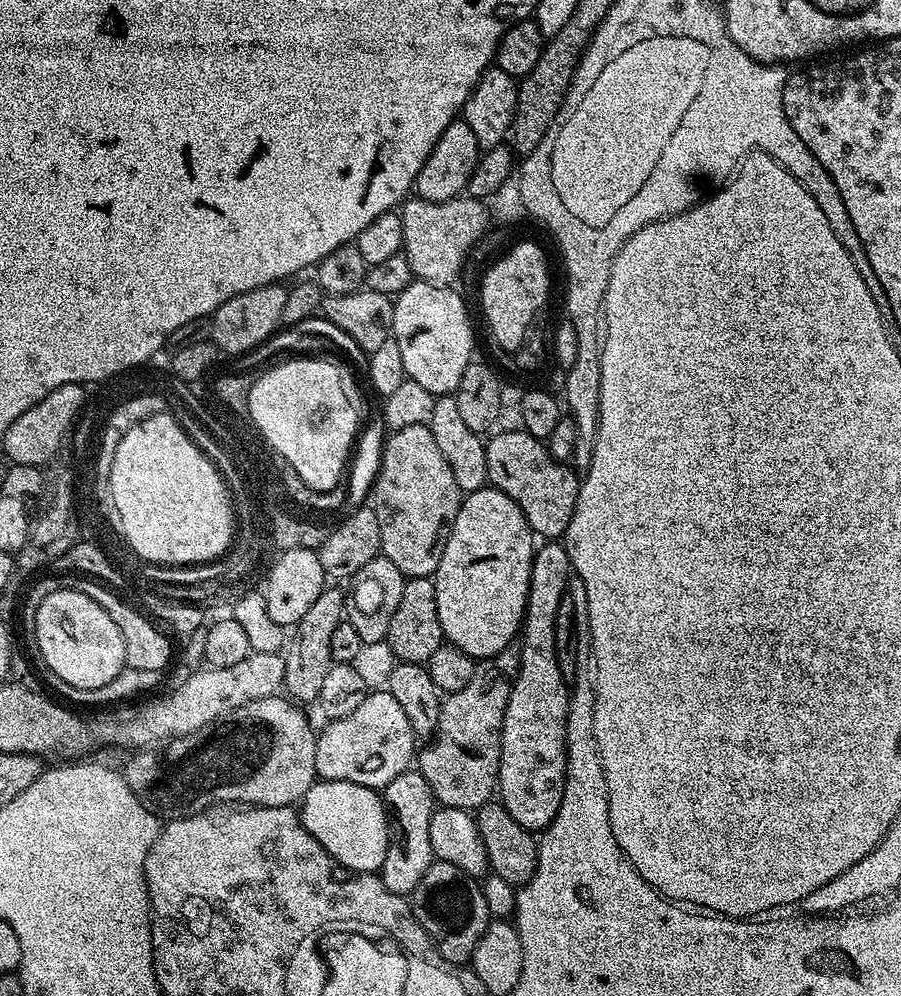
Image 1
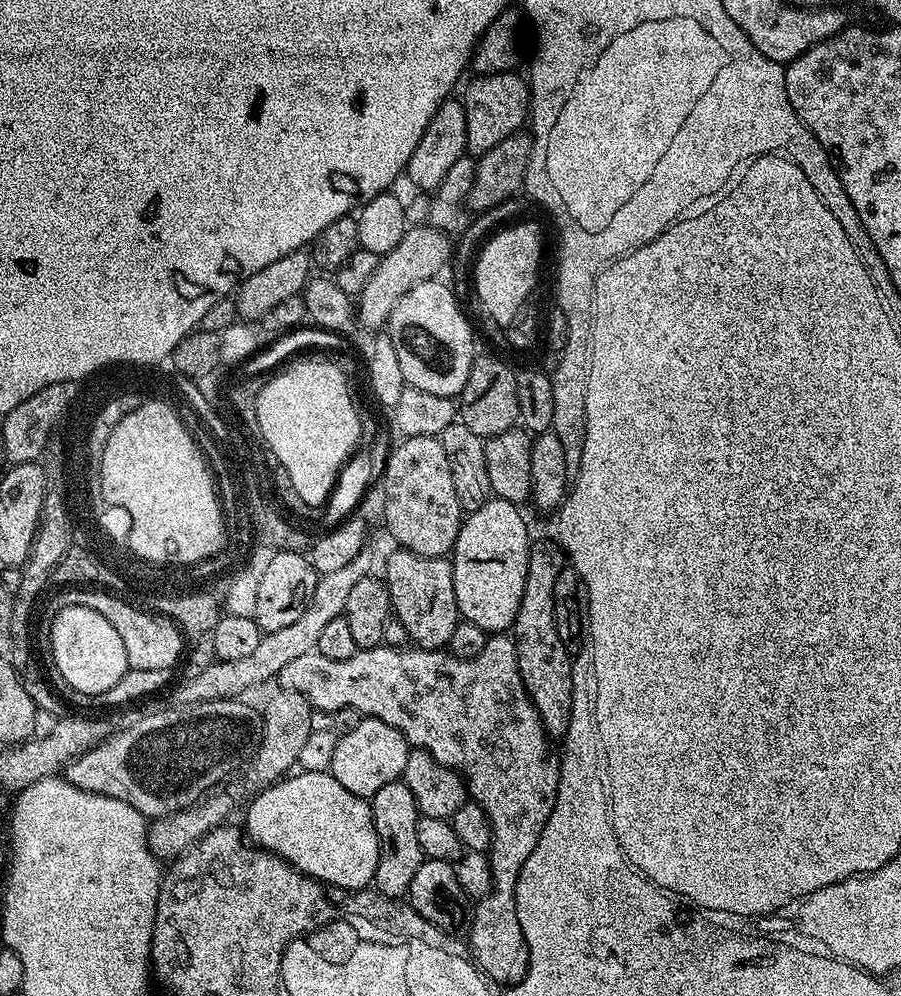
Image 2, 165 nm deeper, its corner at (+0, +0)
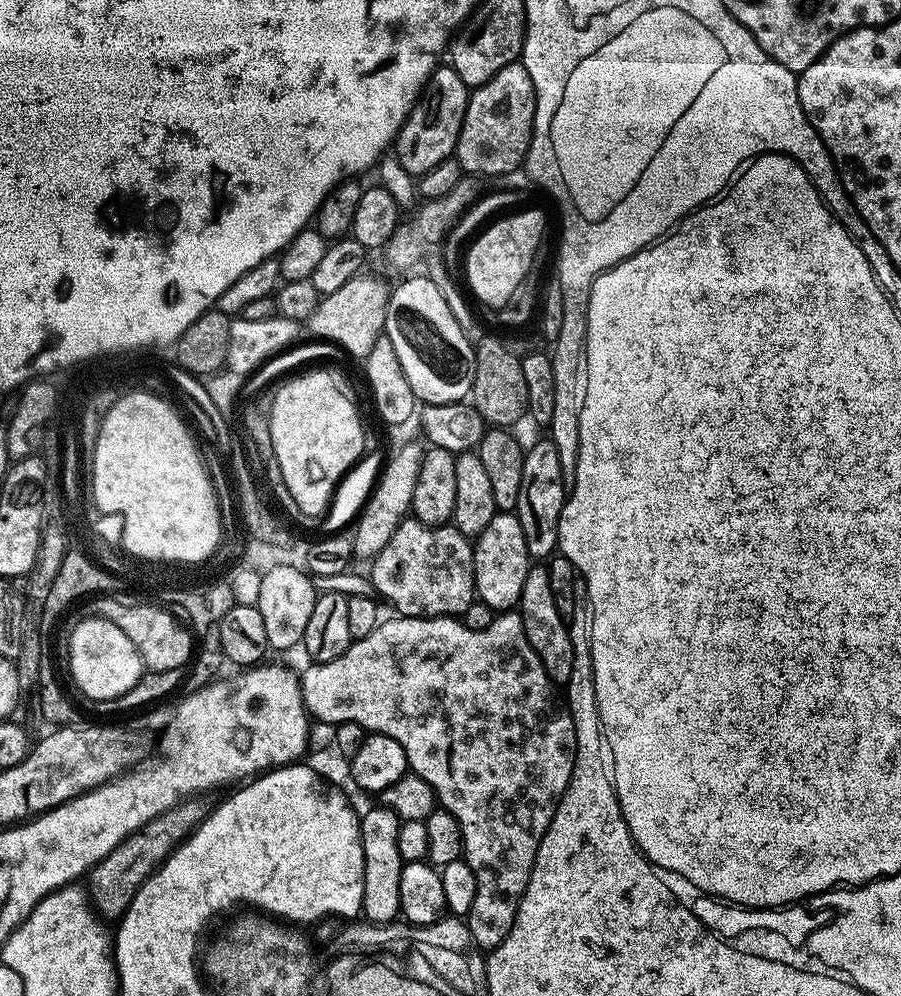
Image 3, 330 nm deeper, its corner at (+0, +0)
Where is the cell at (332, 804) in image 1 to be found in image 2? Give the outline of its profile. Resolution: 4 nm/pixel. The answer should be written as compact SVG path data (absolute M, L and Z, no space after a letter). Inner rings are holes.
M331 771L300 772L281 778L267 788L257 791L251 797L252 805L248 808L248 817L243 827L246 836L255 847L266 852L273 852L296 871L321 884L333 884L349 890L364 890L375 881L380 839L374 826L372 805L365 797L356 796L342 782L338 782Z

